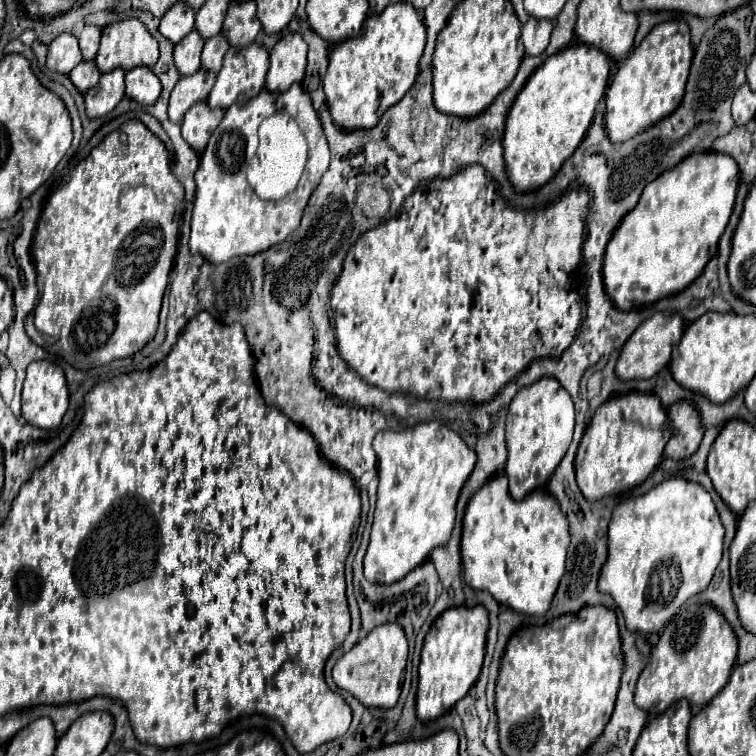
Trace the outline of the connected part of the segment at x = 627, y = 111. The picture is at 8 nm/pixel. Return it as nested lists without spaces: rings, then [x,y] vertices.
[[[668,21],[656,25],[646,39],[618,67],[606,91],[606,133],[612,143],[622,143],[644,133],[660,119],[668,117],[682,101],[692,63],[690,27],[686,21]]]

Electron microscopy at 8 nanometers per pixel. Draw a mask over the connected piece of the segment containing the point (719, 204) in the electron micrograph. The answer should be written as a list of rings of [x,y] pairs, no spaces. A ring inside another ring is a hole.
[[[696,153],[686,157],[676,167],[664,171],[658,179],[644,187],[640,203],[622,219],[620,227],[608,241],[602,279],[604,291],[610,301],[622,309],[630,311],[638,305],[654,303],[658,299],[670,297],[686,289],[706,267],[708,259],[718,249],[718,239],[724,233],[728,219],[734,209],[736,189],[738,189],[738,165],[726,153]]]

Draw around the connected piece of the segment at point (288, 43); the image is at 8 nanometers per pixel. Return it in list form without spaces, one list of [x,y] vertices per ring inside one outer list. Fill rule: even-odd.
[[[284,35],[270,51],[270,69],[266,75],[266,89],[272,93],[286,91],[292,83],[304,79],[306,71],[306,51],[302,35]]]

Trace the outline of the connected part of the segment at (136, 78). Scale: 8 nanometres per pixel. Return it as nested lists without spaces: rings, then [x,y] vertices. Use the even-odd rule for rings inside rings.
[[[136,67],[126,73],[126,97],[140,105],[152,105],[160,97],[162,85],[150,67]]]

